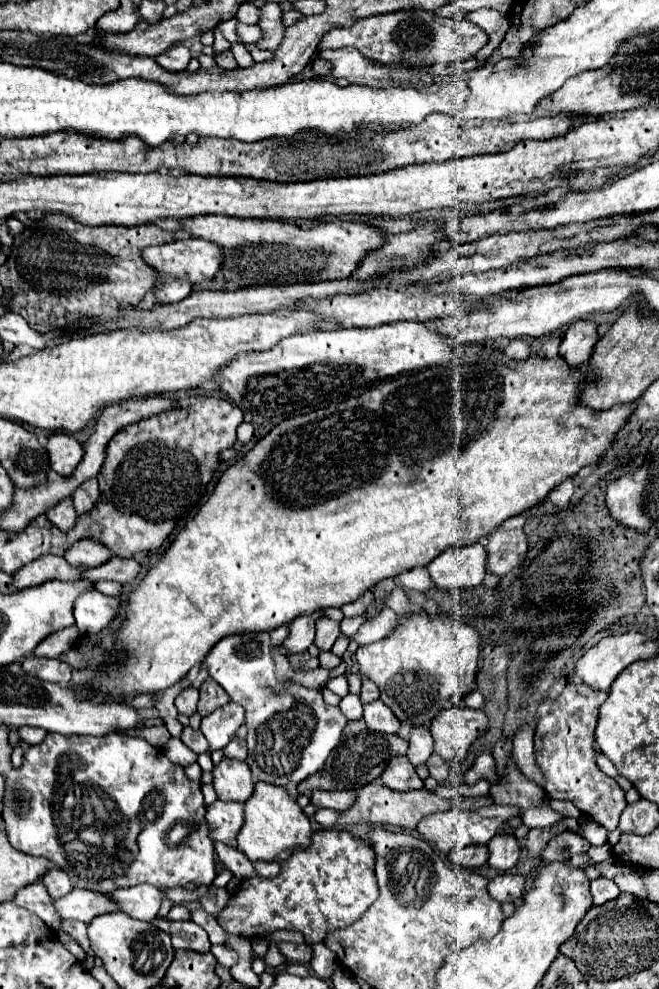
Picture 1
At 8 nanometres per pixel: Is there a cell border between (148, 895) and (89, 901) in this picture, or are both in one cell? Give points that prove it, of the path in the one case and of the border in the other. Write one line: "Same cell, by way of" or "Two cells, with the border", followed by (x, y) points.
Two cells, with the border (105, 893), (105, 895), (112, 902), (118, 903), (120, 910)

